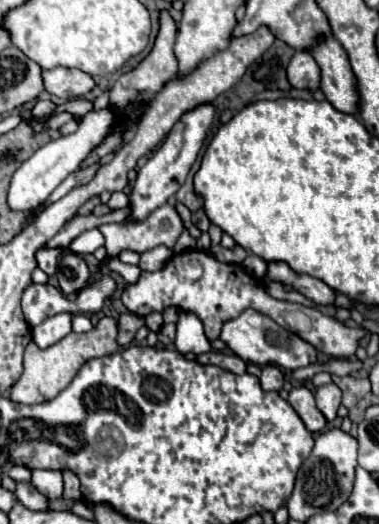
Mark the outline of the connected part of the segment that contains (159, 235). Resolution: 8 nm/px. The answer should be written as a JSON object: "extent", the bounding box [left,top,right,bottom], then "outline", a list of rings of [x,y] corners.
{"extent":[99,203,183,259],"outline":[[[173,203],[161,205],[143,223],[111,223],[101,225],[99,231],[105,237],[107,259],[117,257],[121,251],[131,249],[143,253],[157,245],[167,245],[173,249],[175,241],[183,231],[181,217]]]}

